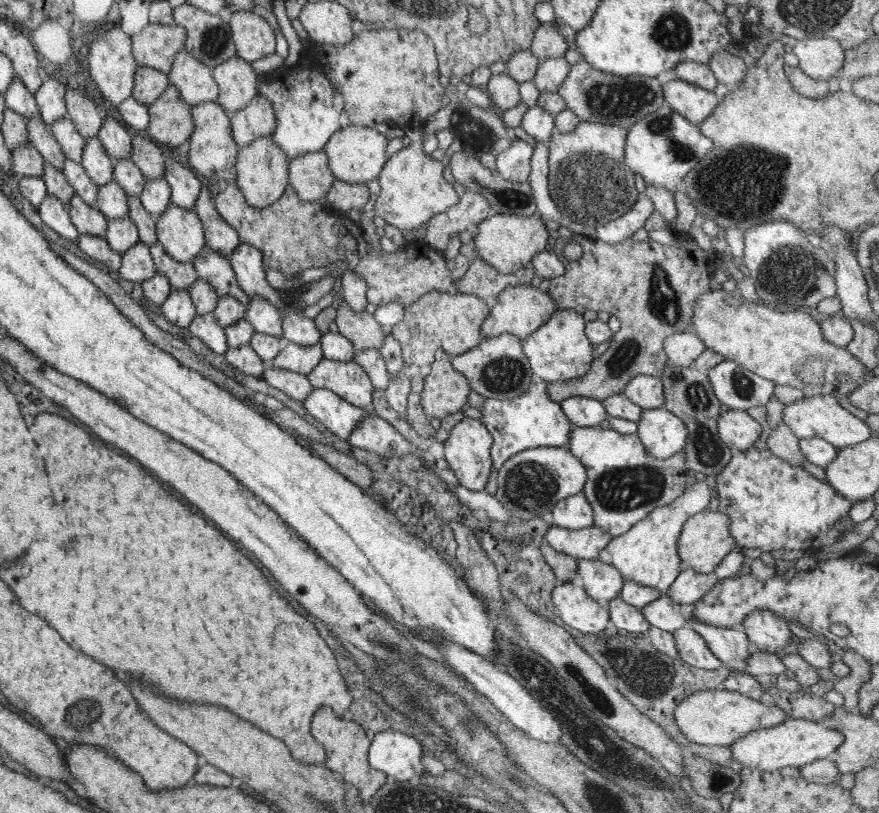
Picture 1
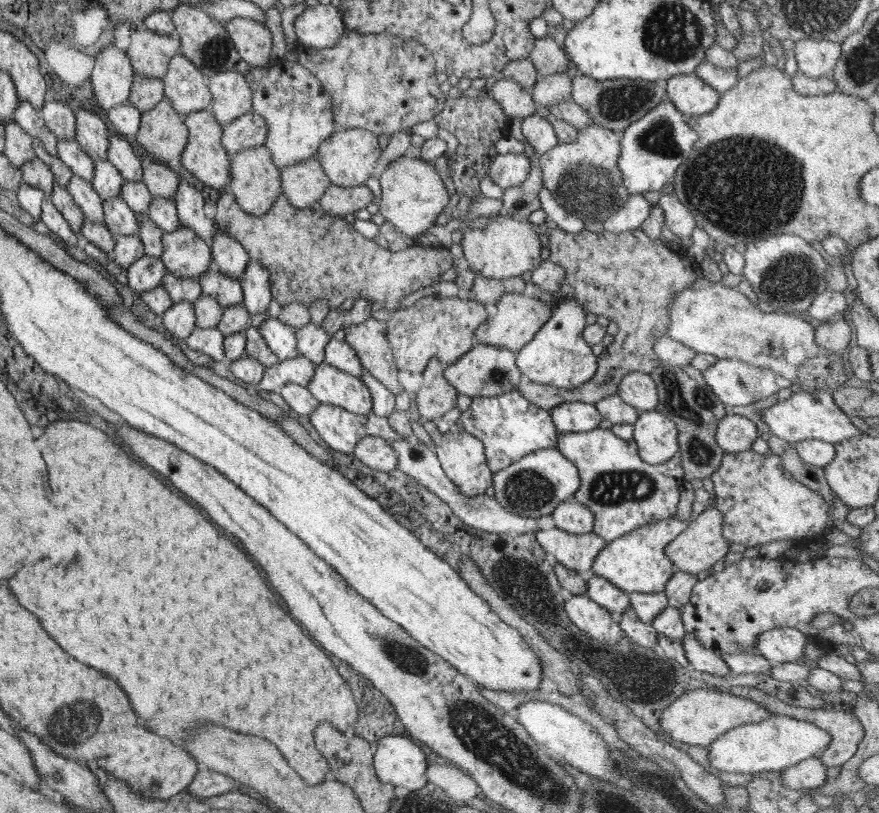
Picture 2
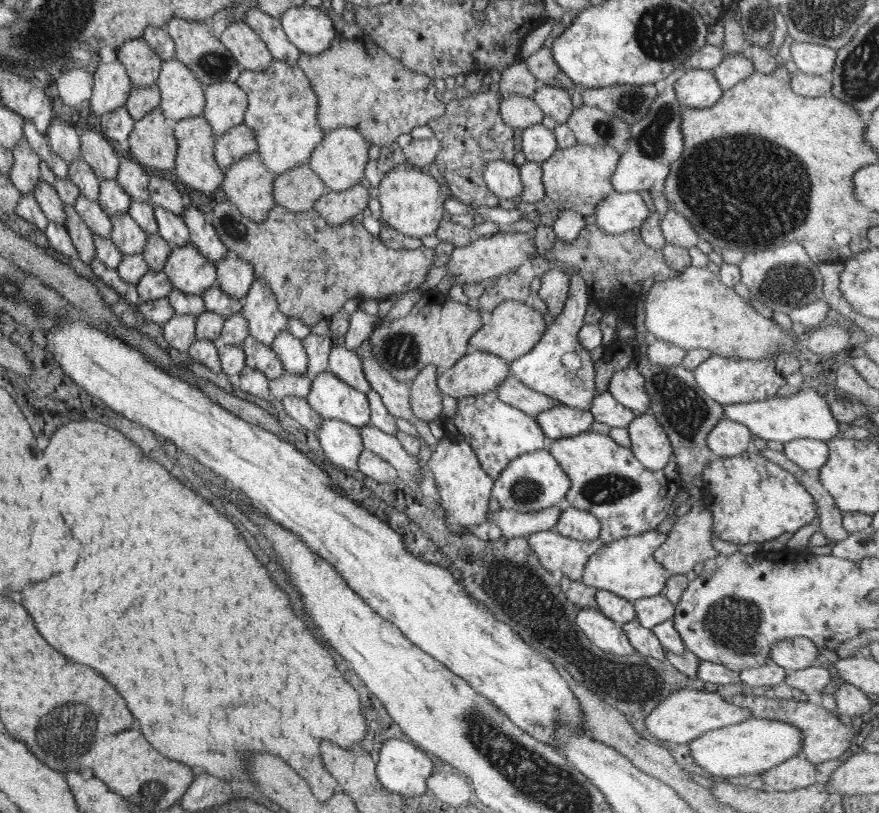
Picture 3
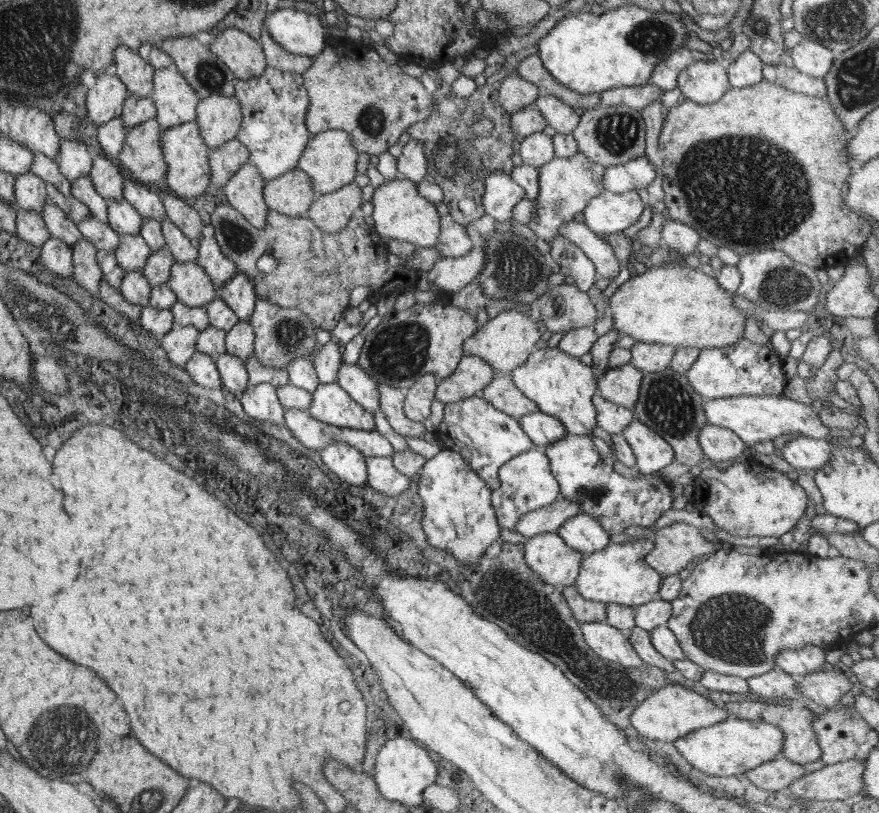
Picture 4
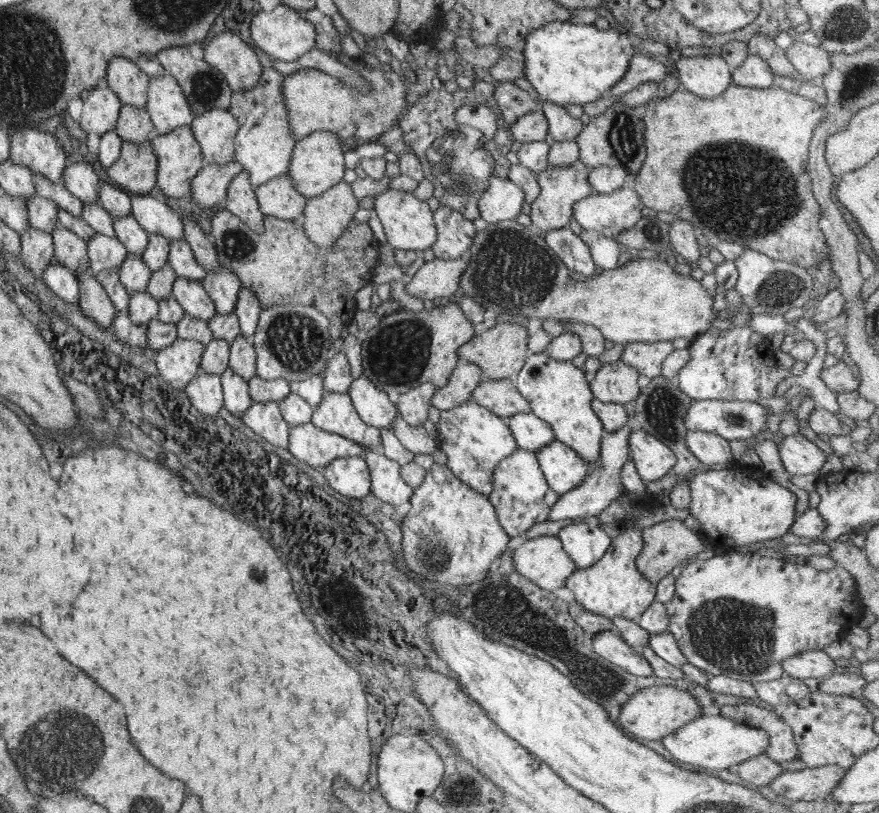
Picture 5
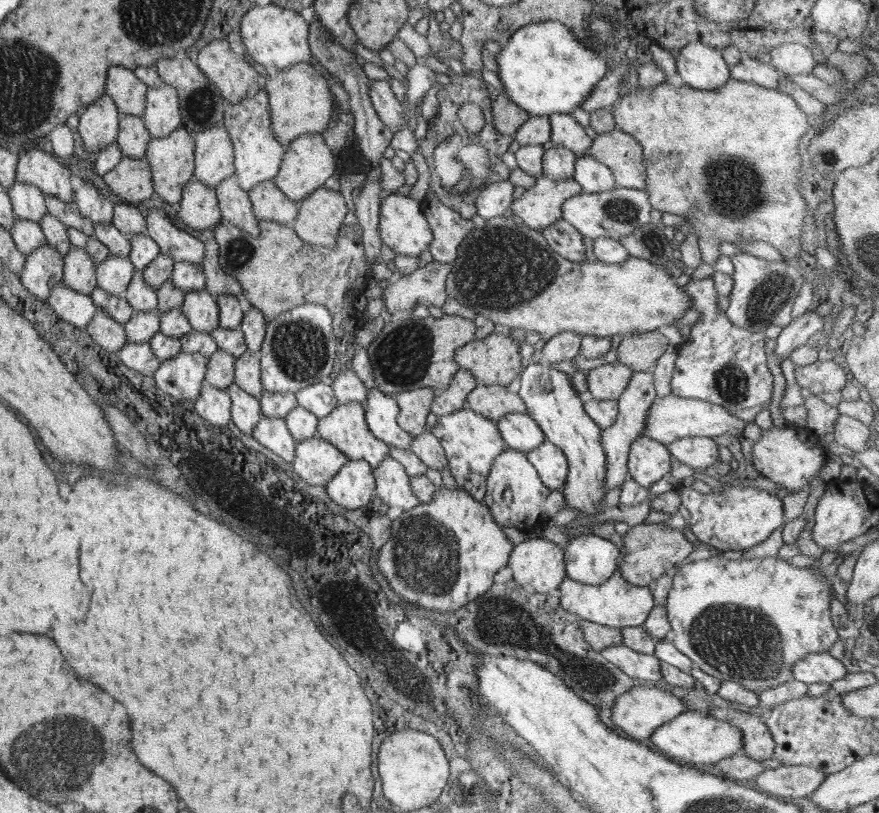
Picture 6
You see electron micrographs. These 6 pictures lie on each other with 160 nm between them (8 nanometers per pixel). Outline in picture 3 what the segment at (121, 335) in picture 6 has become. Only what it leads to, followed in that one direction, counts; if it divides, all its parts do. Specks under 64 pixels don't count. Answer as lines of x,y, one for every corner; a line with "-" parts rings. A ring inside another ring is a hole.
63,203
63,209
66,213
66,219
68,219
65,225
67,233
77,250
75,258
80,263
90,264
91,260
96,257
93,232
91,228
88,228
88,225
84,224
84,220
76,214
74,206

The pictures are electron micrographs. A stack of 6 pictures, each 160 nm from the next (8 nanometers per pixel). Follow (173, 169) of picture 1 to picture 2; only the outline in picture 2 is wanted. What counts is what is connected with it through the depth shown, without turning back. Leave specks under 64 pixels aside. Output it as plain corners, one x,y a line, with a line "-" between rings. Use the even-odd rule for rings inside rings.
180,179
180,186
172,199
175,201
180,224
191,228
211,248
213,236
218,227
214,220
204,214
204,193
198,191
186,180

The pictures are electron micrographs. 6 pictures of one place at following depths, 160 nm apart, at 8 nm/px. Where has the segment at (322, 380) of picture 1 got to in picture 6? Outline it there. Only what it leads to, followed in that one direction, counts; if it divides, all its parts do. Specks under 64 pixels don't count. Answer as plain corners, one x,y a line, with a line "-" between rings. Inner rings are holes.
358,401
338,403
332,412
329,412
324,418
319,419
317,424
317,433
325,438
330,444
344,453
350,460
365,460
374,468
378,463
389,454
389,446
383,441
378,440
370,432
366,424
365,407

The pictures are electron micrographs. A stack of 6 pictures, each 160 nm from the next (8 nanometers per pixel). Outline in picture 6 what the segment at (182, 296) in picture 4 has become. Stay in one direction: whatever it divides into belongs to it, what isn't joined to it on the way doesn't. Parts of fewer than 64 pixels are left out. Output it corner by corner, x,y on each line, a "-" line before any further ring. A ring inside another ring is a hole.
207,291
186,293
181,308
194,330
211,333
219,326
217,299

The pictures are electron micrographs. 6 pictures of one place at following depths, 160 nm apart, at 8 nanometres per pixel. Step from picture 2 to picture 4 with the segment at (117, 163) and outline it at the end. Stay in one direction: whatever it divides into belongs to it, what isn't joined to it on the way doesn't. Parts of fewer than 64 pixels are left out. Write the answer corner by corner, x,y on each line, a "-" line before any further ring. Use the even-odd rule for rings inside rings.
126,177
123,198
126,199
143,219
152,218
162,222
166,218
166,210
156,190

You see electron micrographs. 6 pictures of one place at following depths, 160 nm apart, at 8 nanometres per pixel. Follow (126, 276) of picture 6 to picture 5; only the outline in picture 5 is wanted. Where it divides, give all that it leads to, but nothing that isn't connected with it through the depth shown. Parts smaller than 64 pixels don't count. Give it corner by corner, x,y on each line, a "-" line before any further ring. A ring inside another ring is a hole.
94,233
86,243
89,266
96,275
102,270
116,269
118,272
119,266
128,254
122,242
105,234

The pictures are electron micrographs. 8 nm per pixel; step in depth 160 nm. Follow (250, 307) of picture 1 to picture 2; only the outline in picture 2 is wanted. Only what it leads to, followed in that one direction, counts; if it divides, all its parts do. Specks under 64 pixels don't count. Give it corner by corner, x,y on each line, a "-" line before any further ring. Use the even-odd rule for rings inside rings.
272,314
271,317
259,324
259,331
265,338
265,343
280,361
295,359
298,356
294,327
281,322
278,318
273,318

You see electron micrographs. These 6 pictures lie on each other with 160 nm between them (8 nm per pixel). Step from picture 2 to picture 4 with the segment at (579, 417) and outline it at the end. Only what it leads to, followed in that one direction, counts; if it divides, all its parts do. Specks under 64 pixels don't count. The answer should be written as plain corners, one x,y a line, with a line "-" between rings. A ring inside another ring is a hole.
542,411
528,413
519,420
526,436
537,448
545,448
566,437
567,430
559,418

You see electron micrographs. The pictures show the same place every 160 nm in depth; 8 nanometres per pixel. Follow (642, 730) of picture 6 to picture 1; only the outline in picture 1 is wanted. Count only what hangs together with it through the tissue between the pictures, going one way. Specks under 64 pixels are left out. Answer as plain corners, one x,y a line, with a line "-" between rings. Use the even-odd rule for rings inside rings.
726,689
696,692
684,698
675,710
675,719
683,736
704,746
731,746
741,736
759,728
774,728
786,718
786,712
777,708
770,700
756,701
752,696

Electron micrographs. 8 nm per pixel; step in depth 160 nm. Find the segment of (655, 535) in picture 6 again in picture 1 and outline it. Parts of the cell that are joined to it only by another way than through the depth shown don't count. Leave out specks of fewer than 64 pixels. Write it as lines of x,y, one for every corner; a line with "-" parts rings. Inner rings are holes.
709,509
696,513
685,520
677,544
681,562
684,562
688,568
693,568
702,574
714,571
724,556
737,549
736,539
730,534
730,523
728,515
720,510
711,511

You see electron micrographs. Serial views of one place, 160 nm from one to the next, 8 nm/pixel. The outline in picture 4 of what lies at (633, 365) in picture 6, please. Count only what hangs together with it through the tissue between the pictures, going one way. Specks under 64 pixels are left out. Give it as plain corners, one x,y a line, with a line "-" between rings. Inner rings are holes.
636,342
631,347
632,363
644,374
658,372
670,366
677,347
663,343

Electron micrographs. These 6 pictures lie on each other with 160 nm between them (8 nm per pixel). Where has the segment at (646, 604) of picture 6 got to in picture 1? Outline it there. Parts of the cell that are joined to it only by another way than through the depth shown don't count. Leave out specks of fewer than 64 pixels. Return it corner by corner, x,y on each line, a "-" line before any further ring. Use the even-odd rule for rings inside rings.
696,481
691,486
686,486
684,492
672,503
655,508
623,535
613,537
600,552
599,559
616,567
624,580
655,588
662,594
666,593
680,573
681,558
677,544
685,520
707,510
711,495
712,491
706,481

